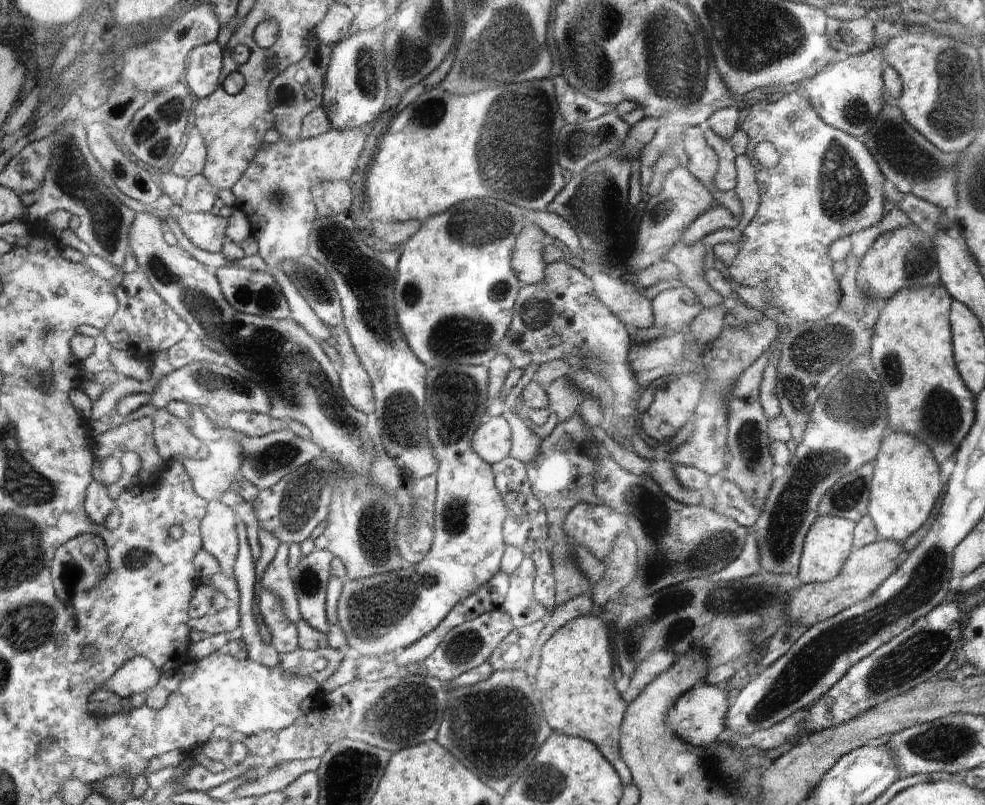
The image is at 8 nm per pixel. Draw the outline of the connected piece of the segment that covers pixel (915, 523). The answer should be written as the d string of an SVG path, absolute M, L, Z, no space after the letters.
M891 431L882 440L881 452L874 462L874 500L869 515L877 525L879 538L906 541L932 514L932 508L942 494L938 463L931 448L910 433Z

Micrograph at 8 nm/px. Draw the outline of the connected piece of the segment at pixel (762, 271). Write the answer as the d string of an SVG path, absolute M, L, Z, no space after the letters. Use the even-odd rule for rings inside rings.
M794 88L776 102L761 101L744 110L739 128L749 138L745 155L756 169L761 201L757 215L742 232L736 258L727 268L730 280L737 285L761 287L770 292L771 306L782 310L792 322L820 322L837 311L841 304L838 300L841 284L832 272L834 262L829 257L830 245L882 220L884 173L861 138L826 124L805 96L794 94ZM762 141L771 142L779 152L778 164L773 168L764 169L755 159L754 148Z

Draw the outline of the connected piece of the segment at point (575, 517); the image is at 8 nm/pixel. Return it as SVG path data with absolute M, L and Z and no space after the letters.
M578 504L563 520L563 532L572 542L581 544L602 561L610 554L614 538L627 530L627 516L613 511L609 506Z

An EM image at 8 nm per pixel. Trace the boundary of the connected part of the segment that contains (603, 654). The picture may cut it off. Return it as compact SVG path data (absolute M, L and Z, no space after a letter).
M584 615L568 621L544 643L534 683L540 693L540 702L543 706L546 704L546 720L550 720L550 728L593 741L617 769L621 779L630 784L633 782L632 772L621 756L620 747L626 700L616 692L612 672L614 664L606 624L596 615Z

